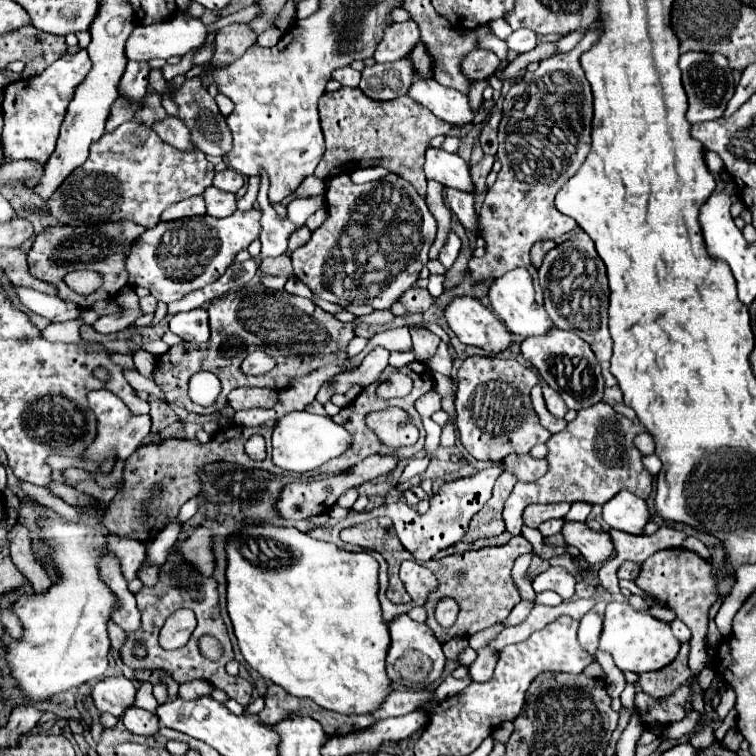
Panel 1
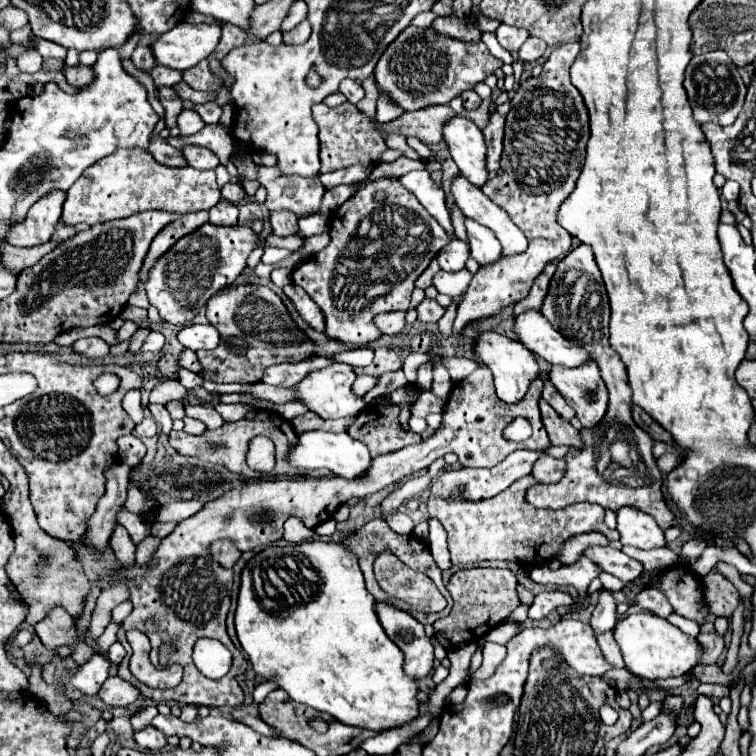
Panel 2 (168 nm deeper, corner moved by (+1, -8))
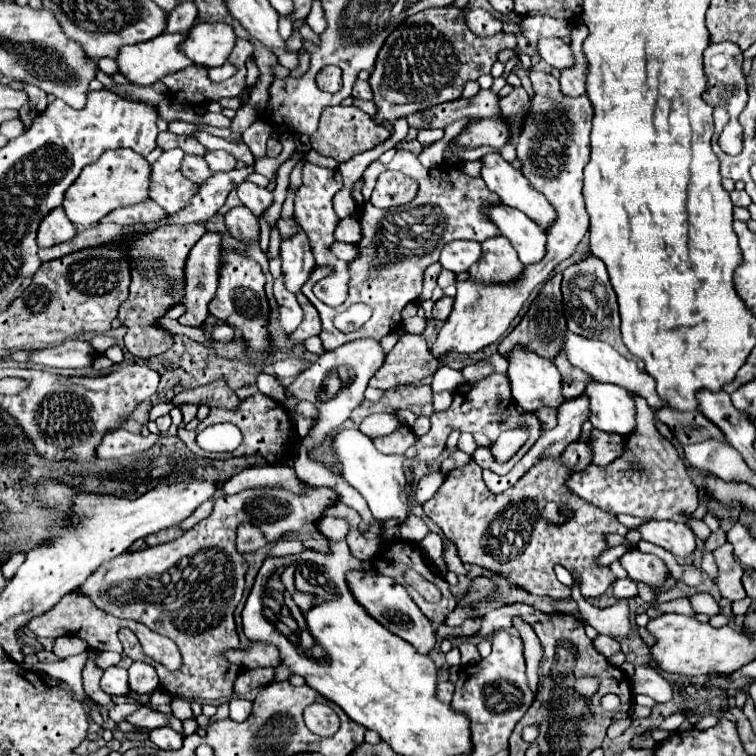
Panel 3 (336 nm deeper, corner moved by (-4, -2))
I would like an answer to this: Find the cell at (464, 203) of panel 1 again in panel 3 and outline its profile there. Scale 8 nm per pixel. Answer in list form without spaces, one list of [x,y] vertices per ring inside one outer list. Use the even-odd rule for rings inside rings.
[[[489,237],[481,243],[483,255],[481,259],[469,269],[471,279],[477,281],[511,281],[523,263],[517,259],[515,249],[505,237]]]

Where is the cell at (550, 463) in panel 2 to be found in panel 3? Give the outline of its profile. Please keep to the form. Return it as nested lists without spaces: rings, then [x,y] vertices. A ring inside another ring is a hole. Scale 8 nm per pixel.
[[[573,441],[561,453],[561,463],[567,465],[571,471],[581,471],[591,463],[591,449],[587,449],[585,441]]]

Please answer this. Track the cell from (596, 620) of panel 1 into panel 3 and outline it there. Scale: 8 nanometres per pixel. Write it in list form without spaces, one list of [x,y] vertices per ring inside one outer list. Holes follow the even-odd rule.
[[[627,577],[627,579],[619,579],[613,583],[613,597],[615,599],[623,599],[623,597],[635,597],[637,595],[637,585]]]

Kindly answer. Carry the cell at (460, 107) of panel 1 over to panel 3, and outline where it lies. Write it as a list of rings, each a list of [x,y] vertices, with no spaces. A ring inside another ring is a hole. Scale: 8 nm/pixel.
[[[499,153],[483,155],[481,163],[481,177],[485,185],[493,193],[497,193],[505,205],[521,209],[535,223],[539,223],[541,229],[545,229],[545,225],[555,219],[555,211],[551,209],[551,205],[547,205],[547,199],[535,193],[535,189],[527,185],[527,179],[519,173],[519,169],[511,167],[511,163],[507,163]]]

